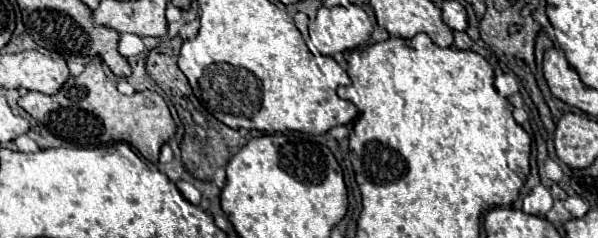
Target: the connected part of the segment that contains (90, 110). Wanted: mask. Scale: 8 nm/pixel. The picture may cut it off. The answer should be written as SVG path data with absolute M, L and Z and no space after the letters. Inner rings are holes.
M98 57L86 65L84 73L68 77L56 95L28 91L28 95L20 97L18 105L38 119L52 135L70 145L94 147L110 141L124 141L136 147L150 163L158 163L160 147L176 133L176 123L168 111L168 105L156 91L140 91L132 97L122 95L106 77Z

